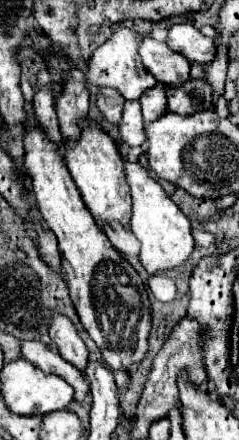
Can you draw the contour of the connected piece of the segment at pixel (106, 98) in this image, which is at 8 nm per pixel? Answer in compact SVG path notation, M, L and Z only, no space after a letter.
M99 88L99 96L97 96L97 108L103 112L103 116L113 122L119 124L121 120L121 112L123 112L123 102L121 94L113 88Z

